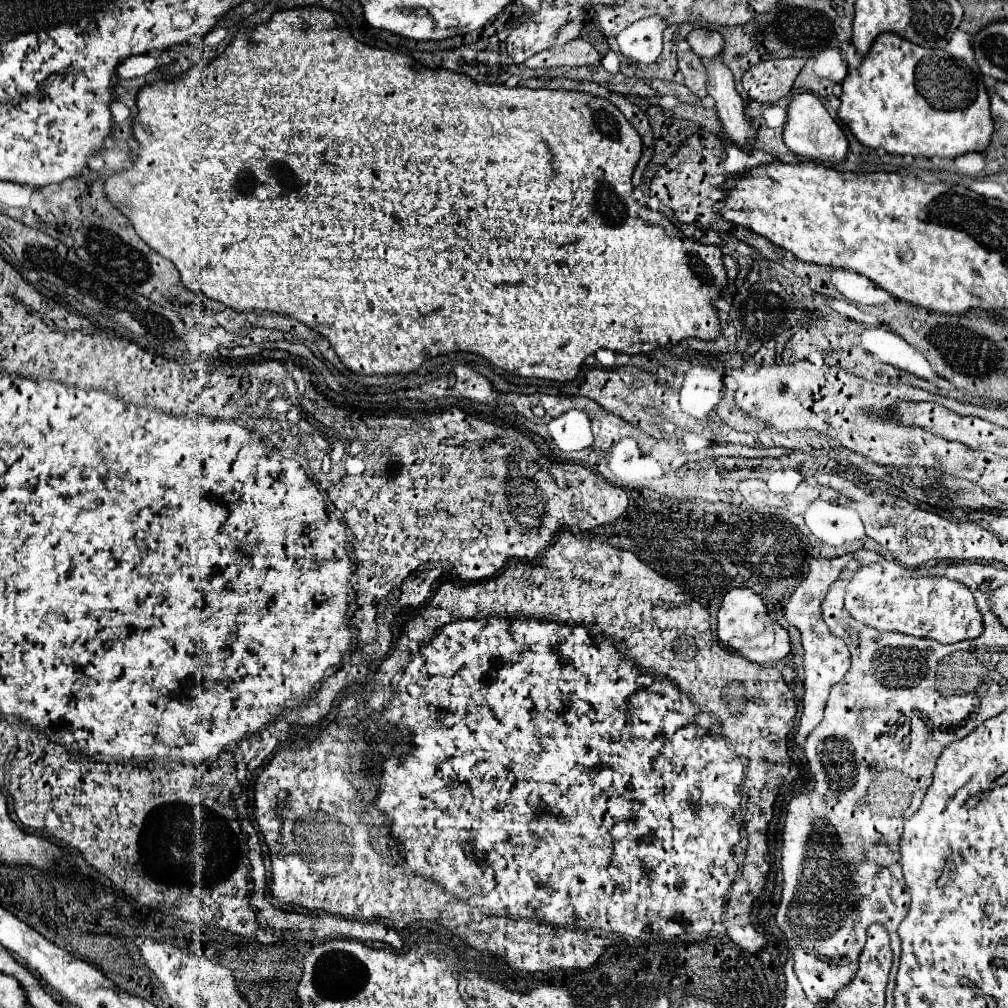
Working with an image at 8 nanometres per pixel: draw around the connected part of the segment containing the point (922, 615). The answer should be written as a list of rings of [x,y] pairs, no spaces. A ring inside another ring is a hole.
[[[920,577],[920,579],[898,579],[894,587],[900,587],[900,589],[892,591],[890,595],[886,593],[884,597],[888,597],[888,601],[882,607],[878,605],[878,609],[874,611],[876,625],[873,628],[880,631],[906,633],[914,637],[928,637],[928,639],[936,639],[938,643],[956,643],[964,639],[976,639],[982,633],[982,617],[966,585],[958,581],[950,581],[946,577]]]

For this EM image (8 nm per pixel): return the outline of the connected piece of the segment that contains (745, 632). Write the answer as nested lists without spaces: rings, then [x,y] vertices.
[[[732,589],[724,595],[722,607],[718,611],[718,639],[732,651],[760,665],[780,661],[790,653],[788,631],[782,629],[778,623],[774,631],[774,621],[770,619],[762,597],[756,595],[752,589]]]

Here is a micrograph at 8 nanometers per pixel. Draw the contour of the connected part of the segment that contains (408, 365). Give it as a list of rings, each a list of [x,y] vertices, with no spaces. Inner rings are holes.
[[[296,7],[288,11],[278,11],[272,15],[268,23],[258,25],[256,29],[240,29],[232,43],[226,47],[226,51],[218,57],[214,57],[206,67],[194,65],[190,71],[168,79],[168,81],[154,81],[138,91],[136,97],[138,115],[132,121],[132,133],[138,141],[138,155],[134,159],[132,169],[118,171],[104,183],[104,195],[114,207],[128,217],[128,221],[134,225],[134,231],[162,257],[170,259],[178,273],[182,283],[196,291],[204,293],[206,297],[220,301],[236,311],[274,311],[280,315],[296,317],[298,321],[306,323],[308,327],[316,329],[320,335],[324,335],[330,345],[334,347],[340,361],[354,373],[362,375],[392,375],[392,373],[408,373],[420,367],[426,359],[452,353],[452,351],[468,351],[478,353],[486,359],[490,359],[492,365],[520,377],[544,377],[554,381],[572,381],[582,361],[588,355],[594,355],[598,349],[610,349],[614,353],[652,353],[656,347],[668,347],[678,345],[682,339],[688,337],[700,337],[700,339],[716,339],[720,335],[720,323],[716,309],[712,305],[714,299],[722,297],[726,287],[726,271],[722,265],[722,251],[718,245],[702,245],[694,239],[688,239],[676,225],[672,225],[660,211],[652,211],[648,207],[642,207],[632,197],[632,171],[642,155],[642,139],[638,131],[626,121],[626,117],[620,113],[616,105],[612,105],[608,99],[594,97],[590,93],[580,91],[552,91],[552,89],[528,89],[528,87],[504,87],[504,85],[482,85],[472,81],[464,73],[454,73],[446,69],[428,69],[420,63],[416,63],[412,57],[390,51],[390,49],[376,49],[368,47],[360,41],[356,41],[350,33],[350,27],[346,19],[330,9],[322,7]]]

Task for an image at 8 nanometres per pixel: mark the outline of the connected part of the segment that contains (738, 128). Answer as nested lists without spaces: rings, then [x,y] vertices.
[[[720,57],[706,61],[708,73],[708,95],[714,99],[714,107],[722,121],[724,133],[732,139],[734,145],[746,145],[754,141],[754,127],[750,119],[744,115],[742,99],[734,87],[732,71],[722,63]]]

